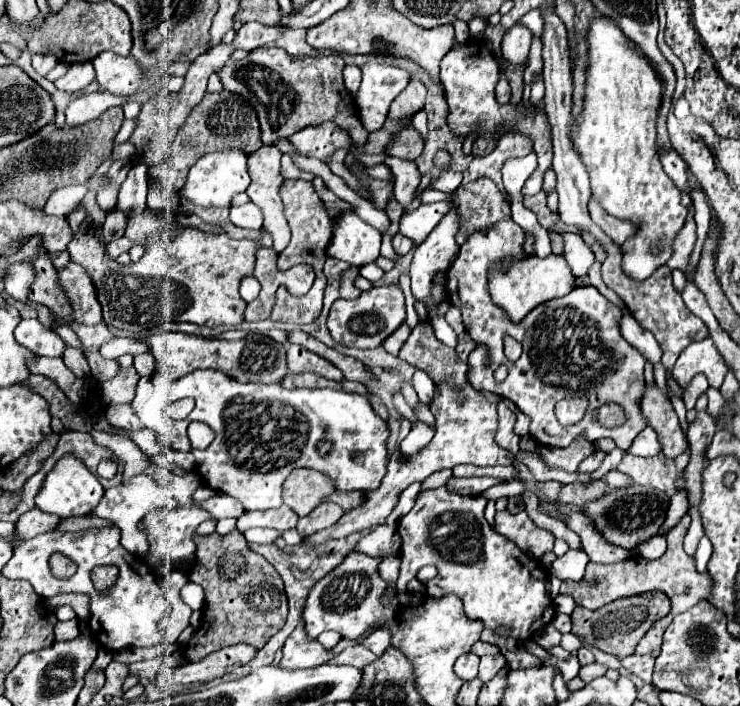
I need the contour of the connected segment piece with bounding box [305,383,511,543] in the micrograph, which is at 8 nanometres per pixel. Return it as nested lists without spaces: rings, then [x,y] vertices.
[[[469,383],[465,385],[465,389],[461,391],[461,395],[457,395],[453,389],[445,387],[445,385],[437,385],[433,401],[430,404],[430,410],[434,414],[436,420],[436,431],[433,441],[421,449],[417,453],[417,459],[403,459],[399,451],[395,451],[391,455],[389,461],[389,471],[385,475],[385,479],[381,481],[379,489],[369,491],[365,495],[365,501],[347,511],[341,521],[337,521],[333,527],[309,535],[305,539],[305,543],[323,543],[329,539],[339,539],[339,537],[347,537],[355,531],[367,531],[373,529],[377,525],[383,525],[387,521],[387,517],[391,515],[391,511],[395,509],[399,495],[413,483],[413,481],[423,481],[427,479],[431,473],[441,471],[441,469],[453,469],[455,465],[461,463],[471,463],[471,465],[511,465],[511,459],[507,457],[509,451],[505,451],[503,447],[499,447],[495,443],[495,429],[497,429],[497,399],[495,405],[483,397],[483,393],[477,393]]]

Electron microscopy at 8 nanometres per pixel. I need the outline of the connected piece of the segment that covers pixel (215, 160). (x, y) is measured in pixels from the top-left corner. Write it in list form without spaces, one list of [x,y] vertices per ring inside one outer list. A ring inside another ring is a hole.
[[[219,151],[203,155],[189,171],[187,185],[181,189],[183,195],[195,205],[201,207],[229,207],[235,193],[241,193],[249,187],[249,173],[247,173],[247,157],[241,151]]]

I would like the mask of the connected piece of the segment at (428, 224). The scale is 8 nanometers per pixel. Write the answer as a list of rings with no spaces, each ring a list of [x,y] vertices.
[[[449,201],[422,204],[417,209],[404,213],[399,221],[399,231],[419,246],[429,237],[435,225],[449,213]]]

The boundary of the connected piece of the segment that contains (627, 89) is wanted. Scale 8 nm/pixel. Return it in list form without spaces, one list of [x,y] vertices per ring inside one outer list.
[[[597,17],[589,29],[589,69],[587,69],[587,91],[585,107],[575,127],[575,149],[581,155],[581,161],[587,167],[591,177],[591,191],[601,199],[601,207],[623,221],[631,221],[637,227],[637,233],[629,237],[623,245],[623,273],[635,281],[643,281],[655,273],[657,267],[665,265],[673,253],[673,237],[683,229],[687,219],[687,209],[681,205],[681,193],[667,177],[661,167],[657,153],[657,113],[661,105],[661,85],[655,77],[655,71],[641,55],[641,51],[625,39],[621,29],[613,19]]]

